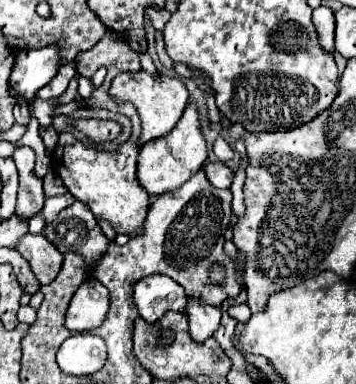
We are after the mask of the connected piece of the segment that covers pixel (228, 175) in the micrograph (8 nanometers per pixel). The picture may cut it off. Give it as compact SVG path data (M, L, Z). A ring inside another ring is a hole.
M206 162L204 170L206 170L206 176L208 176L210 184L214 184L216 188L230 188L230 184L234 180L234 170L230 170L226 164Z

